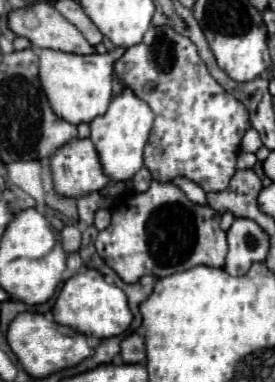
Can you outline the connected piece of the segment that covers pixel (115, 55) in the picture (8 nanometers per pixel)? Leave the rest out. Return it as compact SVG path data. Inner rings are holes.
M115 47L113 51L94 56L76 56L54 50L36 52L40 58L40 84L56 116L70 124L82 124L92 122L96 116L102 116L108 110L112 100L112 62L120 59L125 49Z

